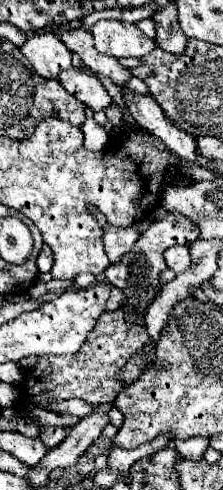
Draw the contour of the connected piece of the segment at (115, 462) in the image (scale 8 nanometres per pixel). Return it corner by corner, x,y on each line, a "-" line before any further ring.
159,434
155,442
147,444
147,446
139,446
135,450
121,450
121,448
113,448
111,454
109,454
107,467
113,471
128,471
131,468
133,462
137,462
139,458
145,458
149,454
155,454
163,448
169,446
169,438
171,436
165,436
165,434

